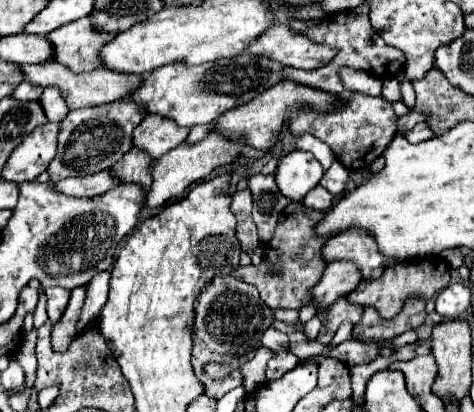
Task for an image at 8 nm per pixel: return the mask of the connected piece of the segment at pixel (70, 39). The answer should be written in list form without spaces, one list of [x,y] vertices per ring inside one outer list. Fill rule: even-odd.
[[[91,17],[67,23],[47,35],[47,39],[55,45],[53,59],[79,73],[103,67],[101,49],[115,37],[115,31],[105,33],[95,29]]]

